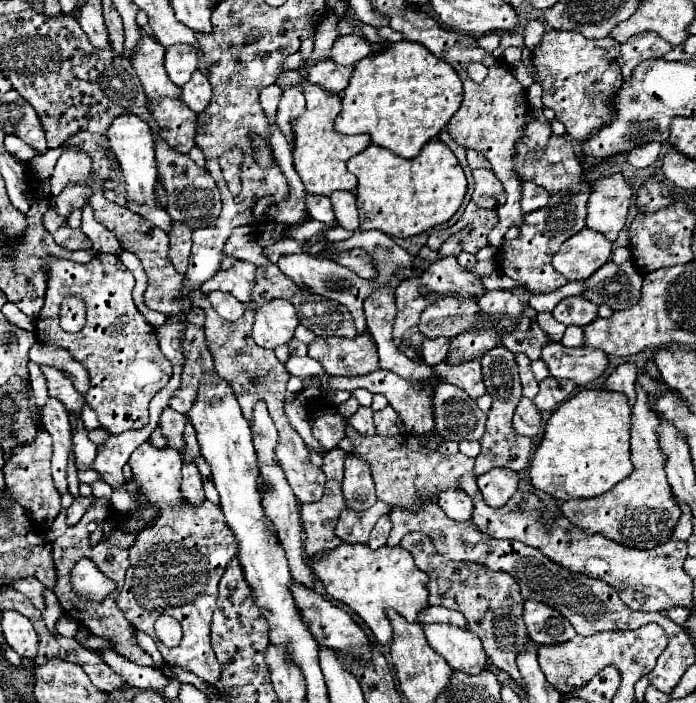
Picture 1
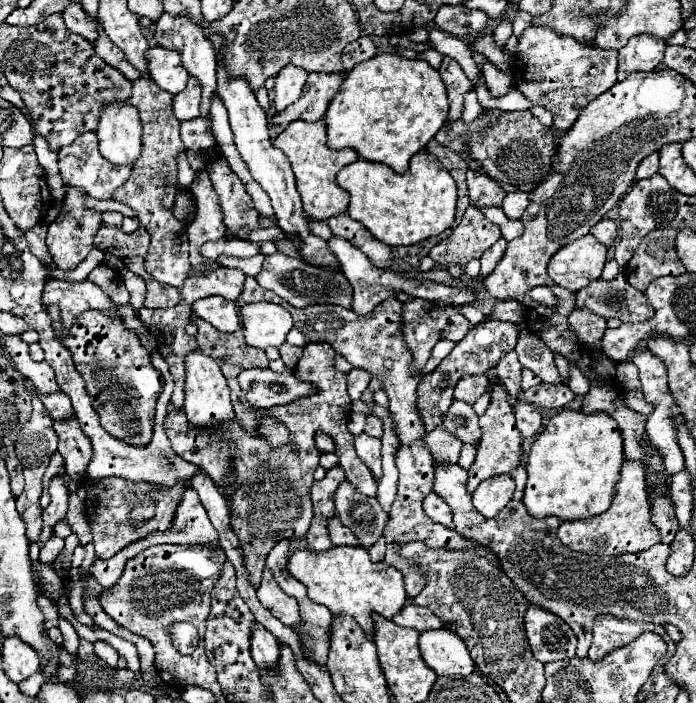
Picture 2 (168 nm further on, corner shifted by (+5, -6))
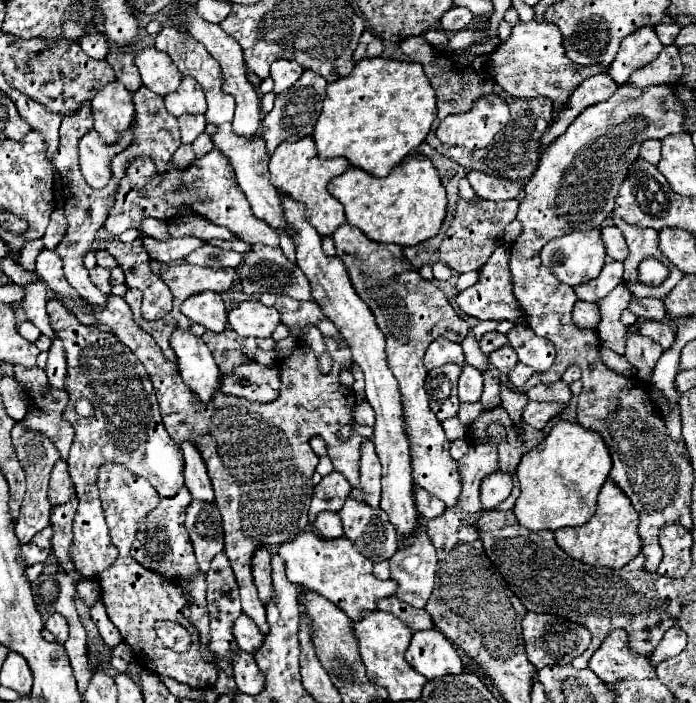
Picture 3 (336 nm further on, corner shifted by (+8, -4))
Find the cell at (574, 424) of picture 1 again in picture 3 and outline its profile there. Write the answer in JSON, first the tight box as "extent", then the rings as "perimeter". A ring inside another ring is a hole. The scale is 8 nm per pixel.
{"extent":[514,422,612,532],"perimeter":[[[556,422],[546,438],[522,456],[516,468],[522,490],[514,506],[516,520],[534,532],[586,524],[596,512],[596,496],[610,468],[612,456],[598,432],[586,430],[578,422]]]}

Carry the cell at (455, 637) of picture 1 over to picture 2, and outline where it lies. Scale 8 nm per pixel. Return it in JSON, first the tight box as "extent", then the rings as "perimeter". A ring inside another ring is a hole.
{"extent":[419,628,475,676],"perimeter":[[[445,628],[421,632],[419,652],[425,664],[437,676],[469,676],[475,670],[465,642],[461,642],[461,638],[455,638],[455,634]]]}

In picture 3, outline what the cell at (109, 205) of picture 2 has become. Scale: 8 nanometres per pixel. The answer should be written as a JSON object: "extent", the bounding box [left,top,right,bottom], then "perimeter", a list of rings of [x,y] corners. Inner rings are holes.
{"extent":[141,217,170,241],"perimeter":[[[151,217],[143,219],[141,231],[147,236],[160,241],[167,240],[170,237],[166,223]]]}

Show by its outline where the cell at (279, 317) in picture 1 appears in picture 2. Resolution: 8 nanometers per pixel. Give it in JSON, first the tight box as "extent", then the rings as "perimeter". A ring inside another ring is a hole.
{"extent":[239,302,293,348],"perimeter":[[[273,302],[245,304],[239,310],[241,324],[245,328],[245,342],[253,348],[279,348],[285,342],[287,332],[293,328],[293,320],[287,310]]]}

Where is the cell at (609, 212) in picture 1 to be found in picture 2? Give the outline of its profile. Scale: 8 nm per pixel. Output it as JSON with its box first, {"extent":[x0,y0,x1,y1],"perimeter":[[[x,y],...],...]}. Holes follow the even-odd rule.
{"extent":[591,220,617,248],"perimeter":[[[601,220],[597,226],[593,226],[591,234],[609,248],[617,242],[617,224],[613,220]]]}

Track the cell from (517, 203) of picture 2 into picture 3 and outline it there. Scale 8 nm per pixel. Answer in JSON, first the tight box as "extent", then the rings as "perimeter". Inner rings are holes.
{"extent":[438,198,518,272],"perimeter":[[[460,198],[458,208],[454,212],[454,222],[450,224],[440,248],[438,248],[438,260],[448,264],[456,272],[470,272],[480,270],[482,264],[490,258],[490,254],[502,244],[504,228],[516,218],[518,200],[504,200],[504,202],[486,202],[480,200],[478,204],[470,204],[468,200]]]}

